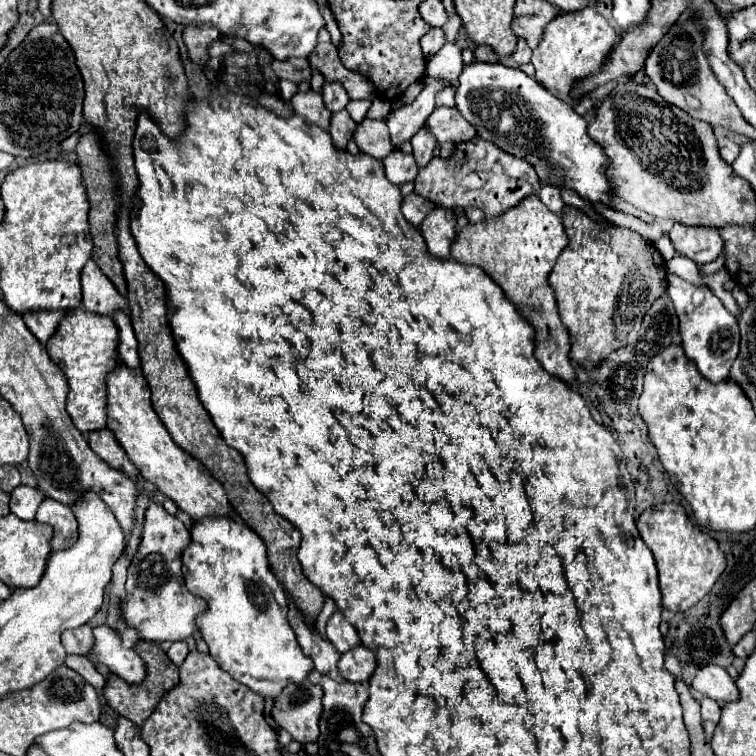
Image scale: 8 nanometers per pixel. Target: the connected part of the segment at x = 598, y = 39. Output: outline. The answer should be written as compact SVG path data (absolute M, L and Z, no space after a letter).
M588 6L578 12L562 12L560 16L556 16L556 20L548 24L548 28L544 28L544 40L532 54L532 64L536 68L534 76L552 94L570 96L572 88L578 82L598 74L604 68L616 42L616 30L604 16L596 12L594 6Z

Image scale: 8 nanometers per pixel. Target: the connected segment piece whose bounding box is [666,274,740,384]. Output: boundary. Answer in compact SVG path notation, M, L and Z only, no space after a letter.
M668 274L666 292L674 302L674 310L680 318L682 348L690 360L696 362L698 370L710 382L722 382L728 378L732 360L738 356L738 320L724 308L720 298L716 298L708 288L698 288L676 274Z

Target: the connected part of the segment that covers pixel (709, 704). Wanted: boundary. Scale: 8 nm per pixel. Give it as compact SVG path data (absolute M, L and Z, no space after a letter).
M704 698L702 702L700 702L700 706L702 706L702 718L704 720L712 720L714 724L720 720L720 704L718 702L714 702L714 700L710 700L710 698Z

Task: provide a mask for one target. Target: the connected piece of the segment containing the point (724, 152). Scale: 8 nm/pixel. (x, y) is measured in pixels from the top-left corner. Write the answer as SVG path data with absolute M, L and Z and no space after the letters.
M720 138L718 140L718 148L720 148L720 156L732 164L736 160L736 152L740 152L740 146L736 142L732 142L730 138Z

